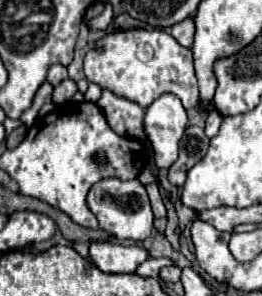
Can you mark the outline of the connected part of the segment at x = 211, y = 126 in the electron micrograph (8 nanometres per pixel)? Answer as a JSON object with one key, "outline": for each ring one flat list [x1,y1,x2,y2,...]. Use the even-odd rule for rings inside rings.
{"outline":[[212,110,210,114,208,114,208,118,206,118,206,134,212,138,212,136,216,136,218,134,218,130,220,130,220,124,222,124,222,114,218,112,218,110]]}

